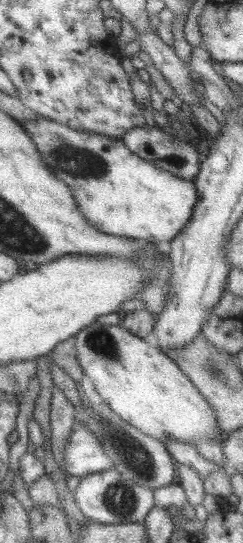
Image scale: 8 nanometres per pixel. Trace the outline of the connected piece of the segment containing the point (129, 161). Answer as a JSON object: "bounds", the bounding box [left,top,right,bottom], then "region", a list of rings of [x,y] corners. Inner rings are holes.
{"bounds":[22,116,200,246],"region":[[[43,116],[22,125],[53,173],[73,189],[85,217],[103,233],[167,246],[189,225],[200,197],[196,181],[145,161],[122,138],[79,131]]]}

